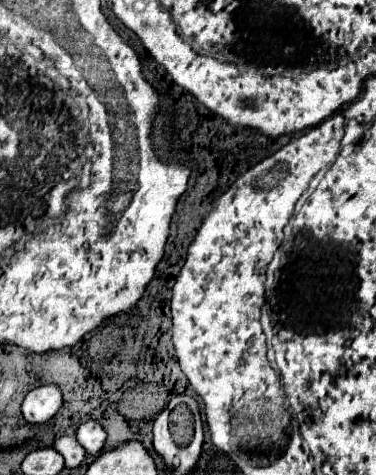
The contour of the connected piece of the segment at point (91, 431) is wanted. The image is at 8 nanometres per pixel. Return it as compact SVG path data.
M88 420L88 422L78 426L76 440L84 446L84 450L88 454L98 454L102 450L102 446L104 446L106 432L104 432L104 428L96 420Z

